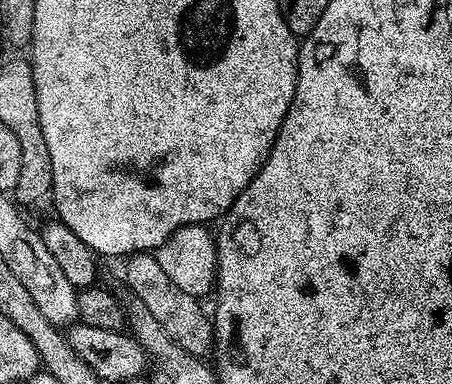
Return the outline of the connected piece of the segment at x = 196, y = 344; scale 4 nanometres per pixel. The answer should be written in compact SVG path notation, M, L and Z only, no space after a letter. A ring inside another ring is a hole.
M138 252L128 255L125 266L125 282L129 285L128 293L134 298L143 300L147 308L151 308L151 316L159 320L163 332L179 344L187 352L198 356L205 356L213 349L213 319L201 307L202 303L193 295L183 292L175 284L171 284L171 276L159 268L159 260L152 253Z

